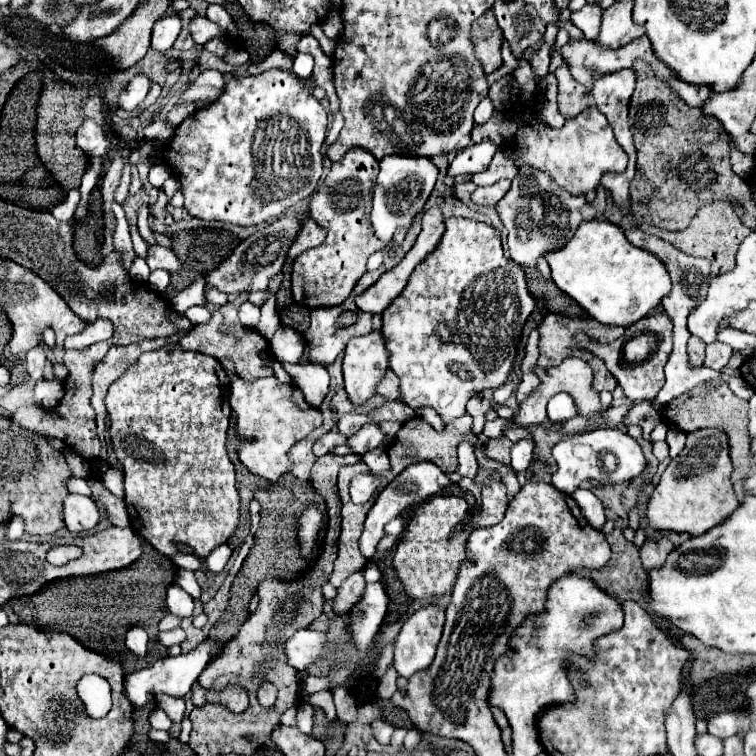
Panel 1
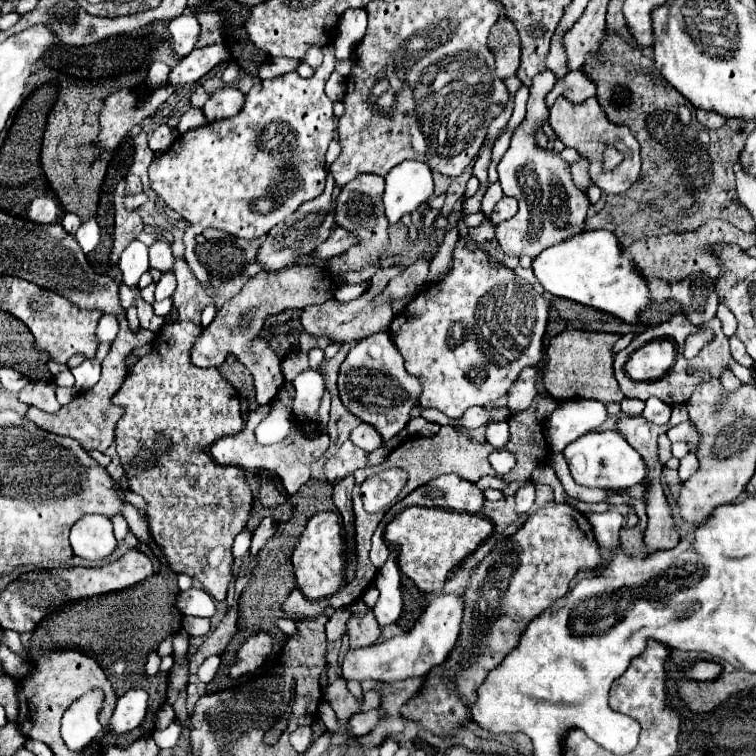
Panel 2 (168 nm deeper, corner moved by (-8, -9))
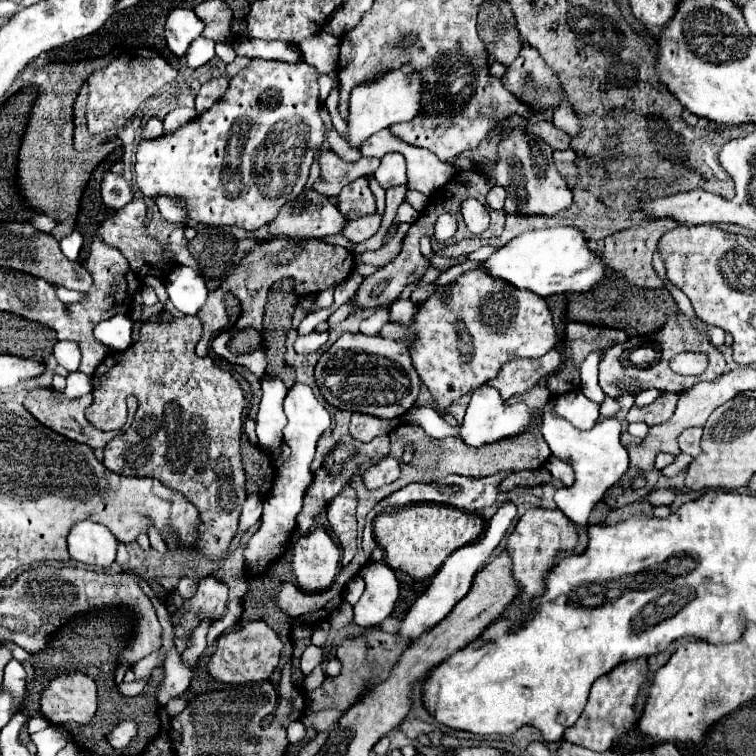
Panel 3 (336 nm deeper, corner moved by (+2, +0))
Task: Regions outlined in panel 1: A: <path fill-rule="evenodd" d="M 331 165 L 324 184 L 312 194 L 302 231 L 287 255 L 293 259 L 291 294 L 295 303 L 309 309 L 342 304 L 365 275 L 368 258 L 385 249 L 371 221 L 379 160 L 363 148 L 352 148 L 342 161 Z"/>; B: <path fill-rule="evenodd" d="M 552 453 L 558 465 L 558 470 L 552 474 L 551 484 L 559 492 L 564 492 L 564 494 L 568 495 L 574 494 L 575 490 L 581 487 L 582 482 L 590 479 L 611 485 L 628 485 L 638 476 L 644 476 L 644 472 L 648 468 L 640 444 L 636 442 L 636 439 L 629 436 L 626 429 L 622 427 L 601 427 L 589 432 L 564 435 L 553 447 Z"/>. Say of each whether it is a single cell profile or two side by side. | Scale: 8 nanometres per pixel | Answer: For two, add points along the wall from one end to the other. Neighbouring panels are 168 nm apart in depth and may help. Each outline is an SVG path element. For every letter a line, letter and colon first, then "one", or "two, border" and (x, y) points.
A: two, border (307, 214), (326, 230), (326, 235), (319, 245), (305, 249), (293, 259)
B: one

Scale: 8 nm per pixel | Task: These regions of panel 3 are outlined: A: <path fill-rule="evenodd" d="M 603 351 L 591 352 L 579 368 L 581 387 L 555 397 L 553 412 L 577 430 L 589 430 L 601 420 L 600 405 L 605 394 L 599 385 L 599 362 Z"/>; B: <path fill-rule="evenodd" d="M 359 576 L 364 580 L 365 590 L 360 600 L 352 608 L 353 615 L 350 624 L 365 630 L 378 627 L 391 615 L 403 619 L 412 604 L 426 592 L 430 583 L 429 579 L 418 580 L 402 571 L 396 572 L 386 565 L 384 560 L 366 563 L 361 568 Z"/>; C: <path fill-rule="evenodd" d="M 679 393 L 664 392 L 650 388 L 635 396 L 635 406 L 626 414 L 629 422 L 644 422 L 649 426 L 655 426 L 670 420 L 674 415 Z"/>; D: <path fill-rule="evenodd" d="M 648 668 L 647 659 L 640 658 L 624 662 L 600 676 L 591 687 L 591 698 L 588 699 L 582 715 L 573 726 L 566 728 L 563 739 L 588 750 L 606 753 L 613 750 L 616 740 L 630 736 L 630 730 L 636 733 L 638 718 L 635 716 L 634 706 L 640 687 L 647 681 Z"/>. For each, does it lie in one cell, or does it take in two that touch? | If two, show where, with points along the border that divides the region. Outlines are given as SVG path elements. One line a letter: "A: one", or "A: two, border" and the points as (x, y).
A: two, border (580, 388), (580, 391), (587, 398), (599, 405)
B: two, border (396, 572), (399, 594), (392, 610), (393, 614)
C: two, border (662, 393), (647, 405), (635, 406)
D: one

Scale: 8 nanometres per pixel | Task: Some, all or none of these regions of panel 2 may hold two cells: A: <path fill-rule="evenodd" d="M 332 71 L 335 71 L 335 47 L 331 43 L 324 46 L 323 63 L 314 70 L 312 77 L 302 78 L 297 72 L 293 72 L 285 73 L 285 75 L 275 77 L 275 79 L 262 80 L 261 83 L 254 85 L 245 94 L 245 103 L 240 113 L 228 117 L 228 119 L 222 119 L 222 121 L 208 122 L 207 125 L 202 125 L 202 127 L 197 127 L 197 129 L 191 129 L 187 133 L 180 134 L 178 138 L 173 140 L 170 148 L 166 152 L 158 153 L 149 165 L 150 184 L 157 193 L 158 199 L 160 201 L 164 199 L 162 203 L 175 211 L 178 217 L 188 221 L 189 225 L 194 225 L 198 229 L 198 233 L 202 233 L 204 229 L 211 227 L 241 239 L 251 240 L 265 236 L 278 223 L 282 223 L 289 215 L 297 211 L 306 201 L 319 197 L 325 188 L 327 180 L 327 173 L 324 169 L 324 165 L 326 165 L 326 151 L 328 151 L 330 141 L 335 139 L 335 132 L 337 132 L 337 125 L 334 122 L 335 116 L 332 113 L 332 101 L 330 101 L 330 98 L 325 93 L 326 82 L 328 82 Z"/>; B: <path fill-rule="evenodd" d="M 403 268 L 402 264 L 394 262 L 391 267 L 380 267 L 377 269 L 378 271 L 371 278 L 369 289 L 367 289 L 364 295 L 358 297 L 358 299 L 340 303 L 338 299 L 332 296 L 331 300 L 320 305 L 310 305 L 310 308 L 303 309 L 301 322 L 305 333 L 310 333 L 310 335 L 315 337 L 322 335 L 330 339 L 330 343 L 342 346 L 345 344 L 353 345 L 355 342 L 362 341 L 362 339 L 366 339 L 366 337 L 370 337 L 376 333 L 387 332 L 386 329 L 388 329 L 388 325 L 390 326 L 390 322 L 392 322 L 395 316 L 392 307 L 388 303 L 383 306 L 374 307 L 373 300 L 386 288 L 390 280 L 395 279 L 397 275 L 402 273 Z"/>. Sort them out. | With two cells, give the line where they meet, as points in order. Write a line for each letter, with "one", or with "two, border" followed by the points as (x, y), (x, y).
A: one
B: one

